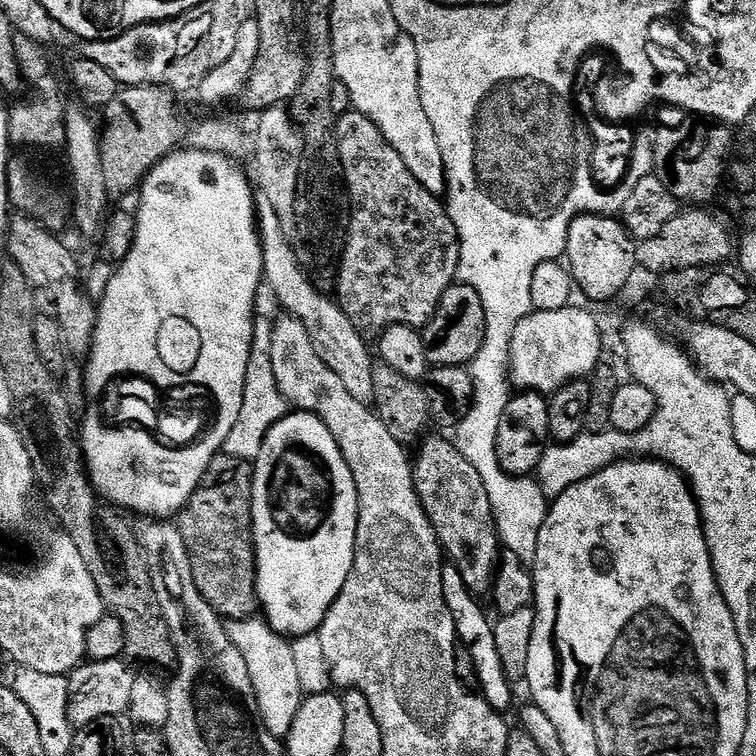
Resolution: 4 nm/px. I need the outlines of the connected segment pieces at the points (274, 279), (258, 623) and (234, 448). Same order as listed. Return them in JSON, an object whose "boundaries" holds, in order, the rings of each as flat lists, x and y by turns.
{"boundaries":[[[299,266,284,268,281,272,265,271,263,283,276,295,276,300,285,309,287,315,293,316,302,326,306,326,306,334,310,334,310,342,314,342,314,350,318,350,318,358,338,374,338,378,352,397,358,402,371,405,375,401,374,374,372,365,374,356,368,353,369,341,354,330,354,322,346,318,339,303,331,295,323,296,311,276]],[[259,615,229,620,224,629,226,634,230,634,230,642,234,642,234,647,242,653,246,670,250,670,250,682,254,682,254,694,258,698,260,716,264,719,266,730,270,730,270,734,275,736,287,737,294,726,294,718,298,718,300,702,306,695,302,690,302,682,298,679,292,640,277,634,268,621]],[[260,318,254,326,252,353,246,366,246,386,242,394,242,411,238,414,238,422,234,422,234,430,230,430,226,438,223,455,242,458,249,462,256,461,258,454,262,454,262,442,266,442,266,434,290,411,290,406,278,390,278,378,274,378,274,362,270,358,272,325,271,319]]]}

